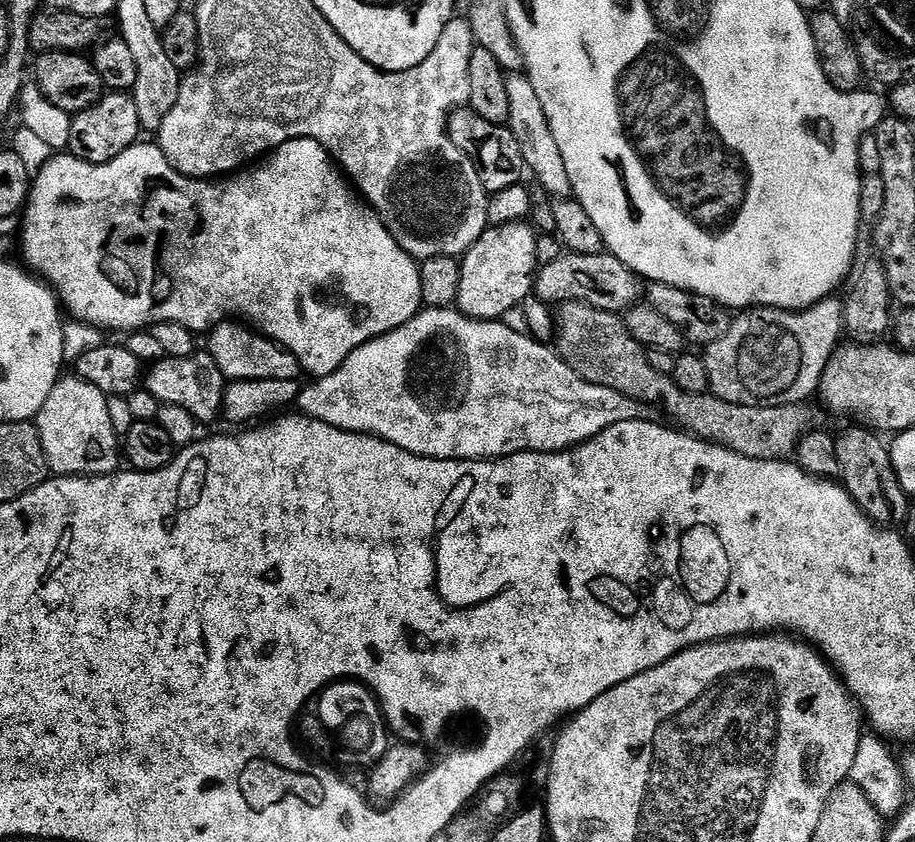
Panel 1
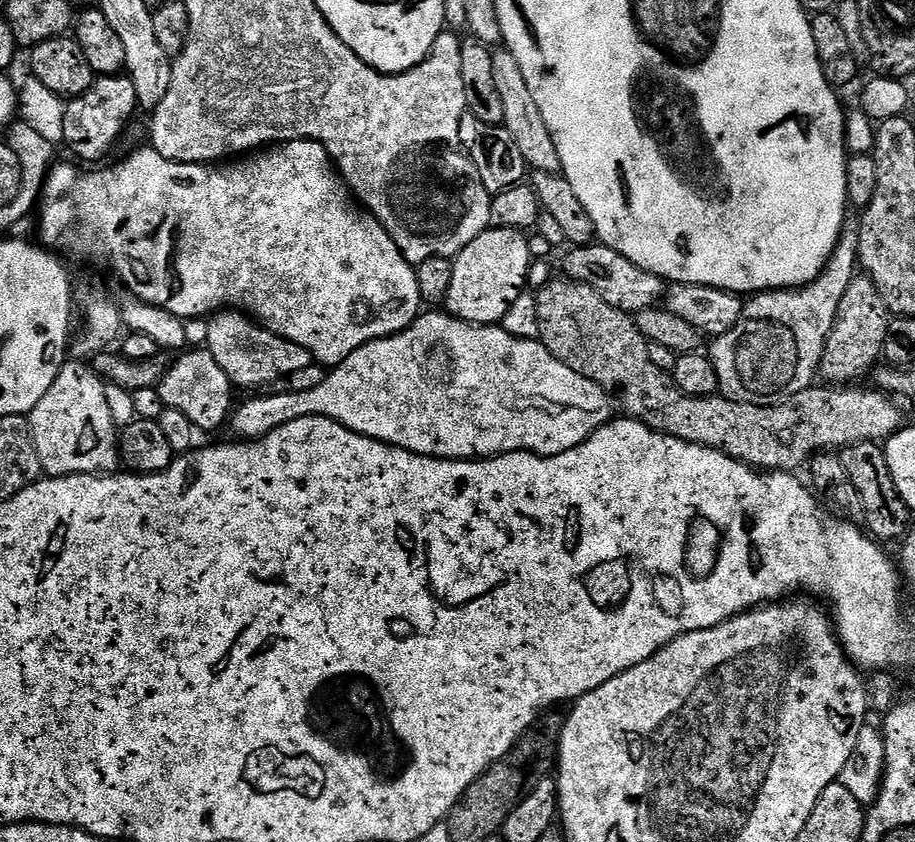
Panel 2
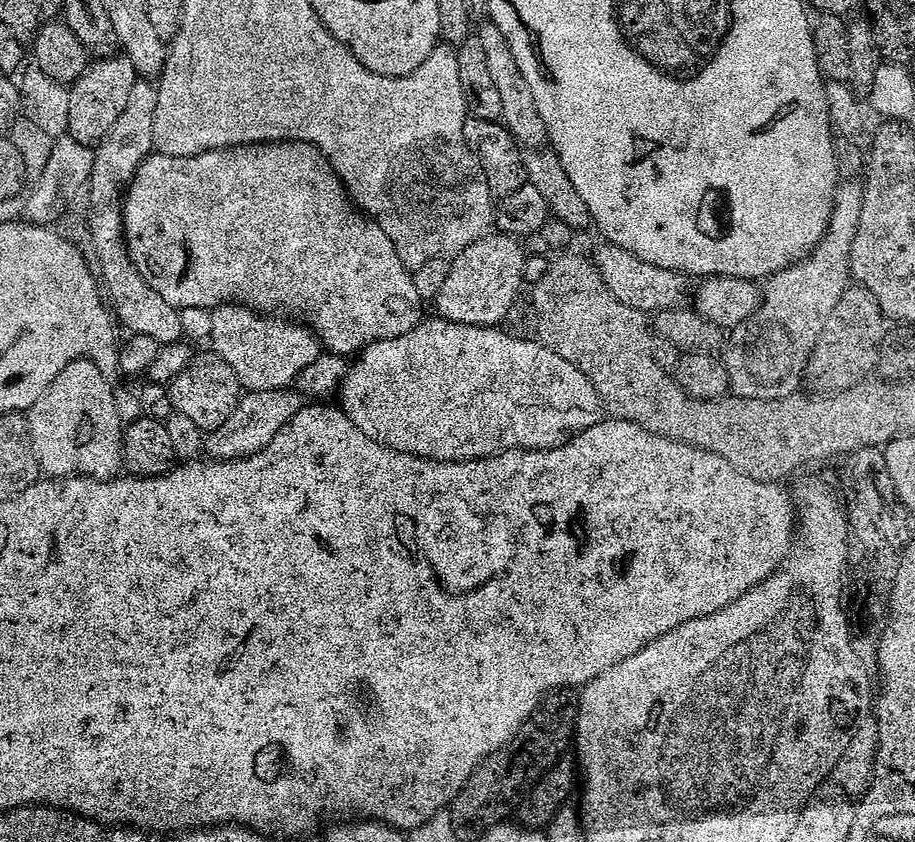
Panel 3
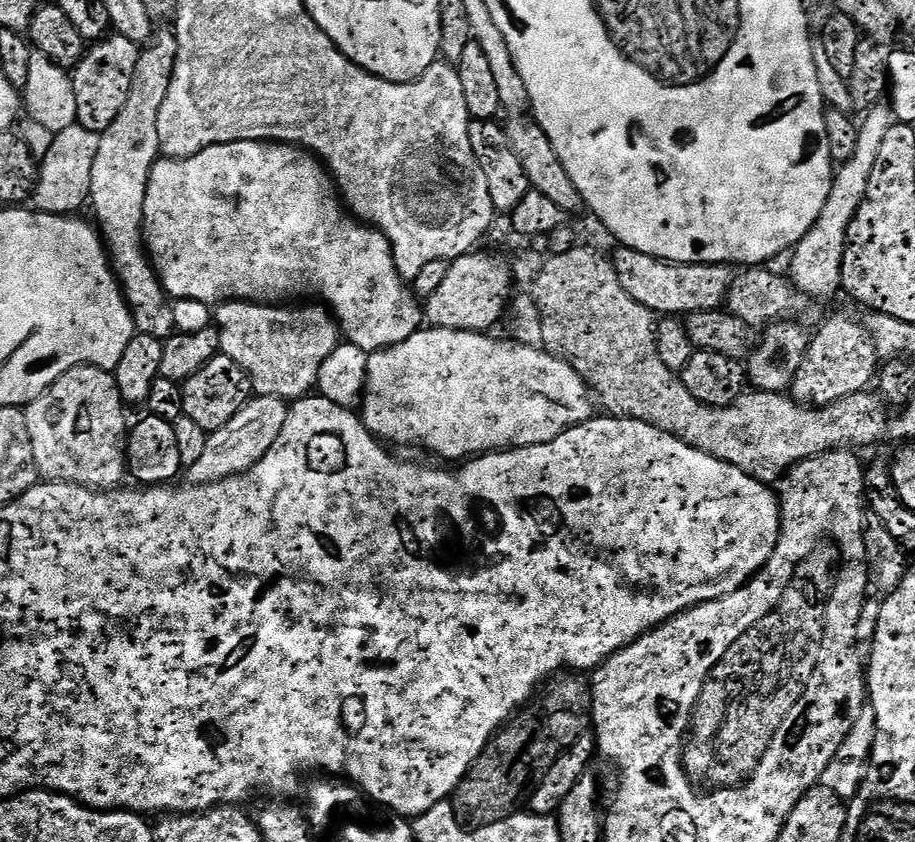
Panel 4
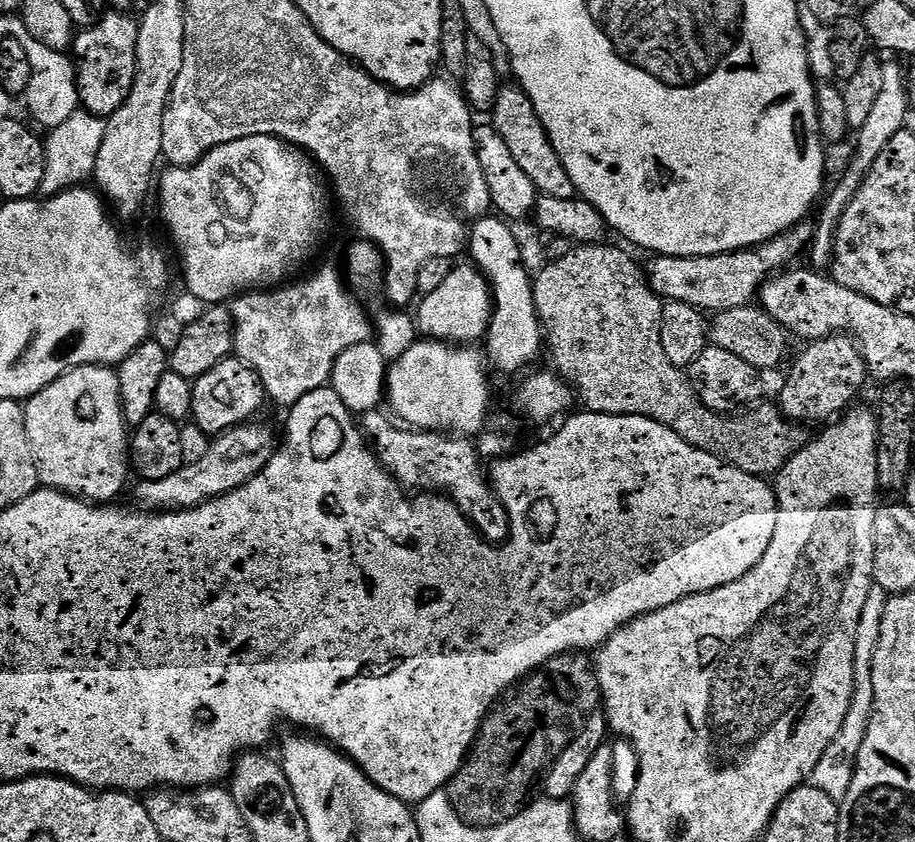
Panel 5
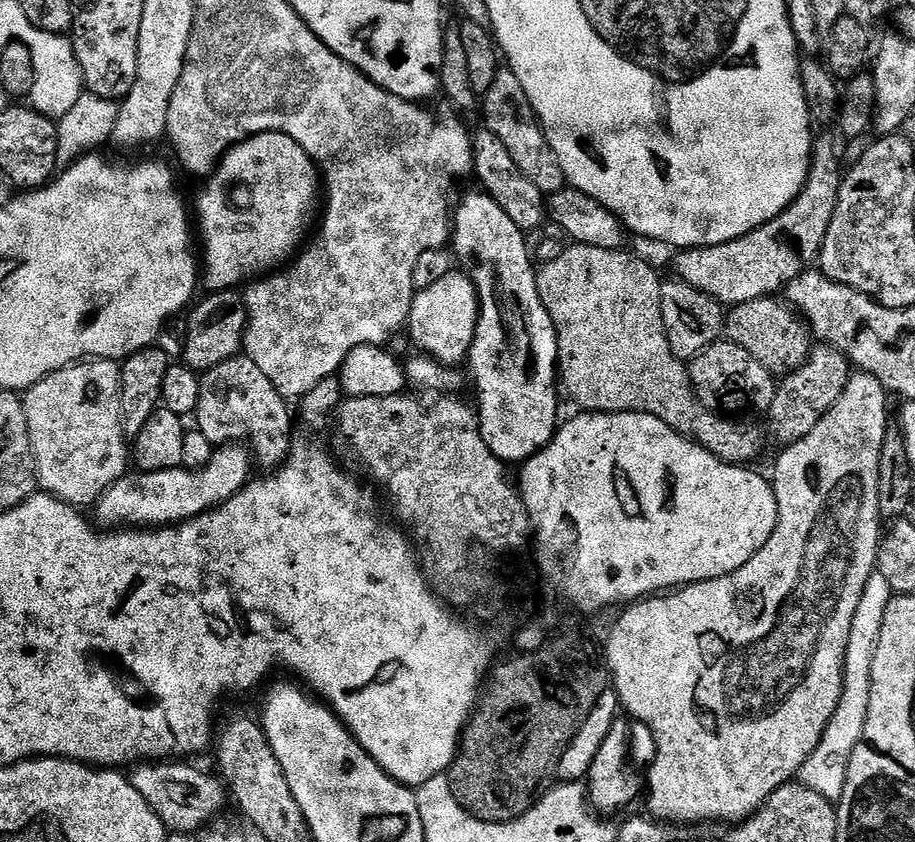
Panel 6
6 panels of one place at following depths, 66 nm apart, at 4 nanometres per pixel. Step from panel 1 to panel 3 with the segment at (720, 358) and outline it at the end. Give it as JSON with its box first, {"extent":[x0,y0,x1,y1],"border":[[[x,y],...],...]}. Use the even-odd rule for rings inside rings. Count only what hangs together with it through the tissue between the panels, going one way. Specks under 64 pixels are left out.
{"extent":[722,183,864,400],"border":[[[841,183],[837,187],[832,220],[818,247],[797,264],[771,277],[760,308],[749,320],[731,329],[722,349],[724,365],[730,370],[731,395],[781,400],[801,391],[814,346],[818,346],[830,314],[834,314],[853,283],[850,256],[858,238],[858,222],[862,222],[864,190],[863,183]]]}

